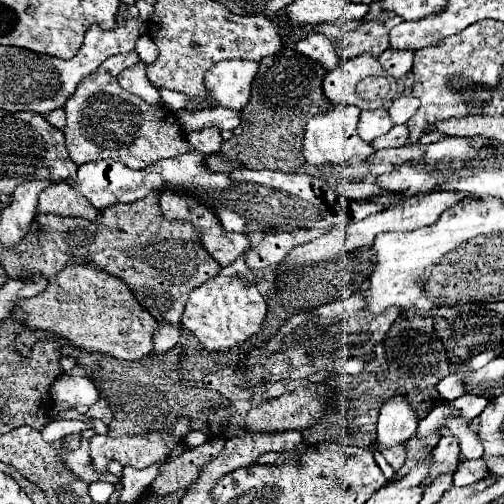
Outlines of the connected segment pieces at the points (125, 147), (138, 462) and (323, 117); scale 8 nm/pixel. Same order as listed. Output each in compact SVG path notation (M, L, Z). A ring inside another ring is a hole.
M127 52L107 58L93 74L85 76L75 94L65 104L67 126L63 130L69 154L77 166L89 160L113 158L129 168L147 168L165 158L177 158L179 154L193 152L187 142L175 112L167 106L153 106L135 94L123 90L117 76L139 62L137 52Z
M179 418L169 432L147 432L147 434L137 434L137 436L121 436L121 438L111 438L111 436L95 436L91 438L91 460L93 466L99 472L107 472L107 462L117 460L123 466L133 466L133 468L147 468L153 464L165 462L173 454L173 450L183 442L183 438L191 432L191 422L187 418Z
M339 104L329 112L311 116L307 120L307 130L305 130L305 138L303 138L303 156L305 156L305 160L309 160L313 166L327 164L327 162L345 164L345 166L365 164L367 158L375 152L375 148L357 134L359 112L361 110L357 106Z

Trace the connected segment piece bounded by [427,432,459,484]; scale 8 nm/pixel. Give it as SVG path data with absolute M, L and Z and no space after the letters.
M451 432L443 434L437 448L433 450L433 470L431 470L431 478L427 480L427 484L431 484L443 470L455 468L457 466L457 458L459 458L459 438L455 438Z

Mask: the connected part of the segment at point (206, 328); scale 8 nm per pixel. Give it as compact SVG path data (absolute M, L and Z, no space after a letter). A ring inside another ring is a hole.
M215 276L189 294L181 324L187 330L191 330L207 350L221 352L237 344L243 344L247 338L255 336L263 326L265 314L267 304L259 290L255 288L255 284L241 280L237 276L233 278Z

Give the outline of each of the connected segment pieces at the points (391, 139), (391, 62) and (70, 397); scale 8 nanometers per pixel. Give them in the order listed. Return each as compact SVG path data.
M395 126L385 136L371 142L377 150L381 148L401 148L407 144L407 126Z
M385 50L381 56L379 56L379 62L383 62L385 70L389 70L389 74L399 80L403 78L409 70L411 70L411 62L413 62L413 54L411 50Z
M59 376L51 386L51 396L55 402L69 402L73 406L77 404L95 404L99 400L99 390L89 378L81 376Z

